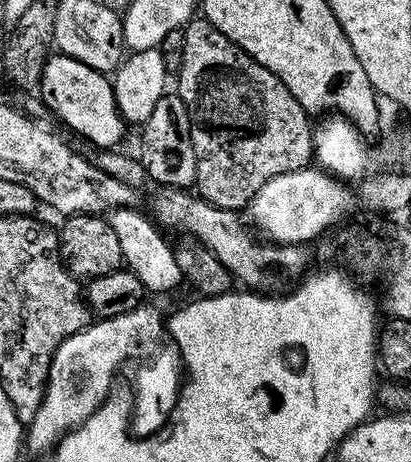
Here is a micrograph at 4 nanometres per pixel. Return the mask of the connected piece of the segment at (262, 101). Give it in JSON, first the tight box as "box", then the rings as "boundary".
{"box":[177,18,315,209],"boundary":[[[202,18],[192,19],[184,27],[184,34],[183,61],[177,73],[177,79],[179,79],[177,94],[185,102],[185,106],[189,110],[189,118],[191,119],[193,154],[197,158],[197,178],[193,185],[194,191],[200,200],[209,202],[218,208],[246,209],[250,205],[252,198],[261,190],[261,186],[265,186],[265,182],[269,182],[271,178],[277,178],[279,174],[289,174],[295,170],[301,170],[312,163],[315,154],[315,137],[313,135],[313,123],[311,124],[312,117],[303,109],[301,102],[297,102],[297,98],[293,98],[293,94],[289,94],[289,90],[285,86],[285,82],[281,82],[281,78],[277,78],[265,66],[261,66],[253,57],[245,54],[245,50],[241,50],[236,44],[229,42],[229,38],[225,38],[225,34],[221,34],[221,30],[214,28],[209,21]]]}

